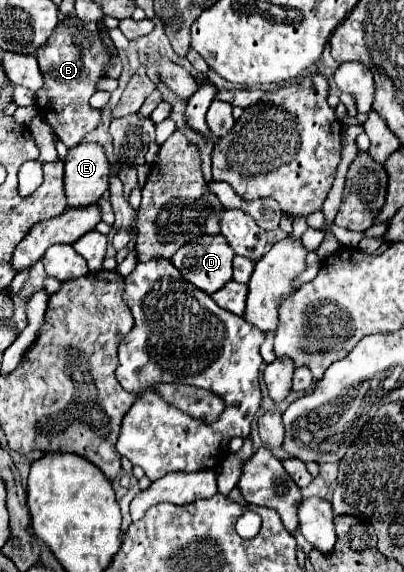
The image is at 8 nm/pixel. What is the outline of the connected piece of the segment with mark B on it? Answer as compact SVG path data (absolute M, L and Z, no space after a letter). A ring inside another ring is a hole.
M64 16L50 40L36 50L38 66L44 78L42 88L36 92L36 106L44 120L52 126L58 140L62 140L68 148L74 148L82 142L82 138L92 132L100 120L100 110L94 110L88 100L98 90L98 82L106 78L106 68L110 64L110 52L102 44L100 30L96 22L78 20L78 16Z

